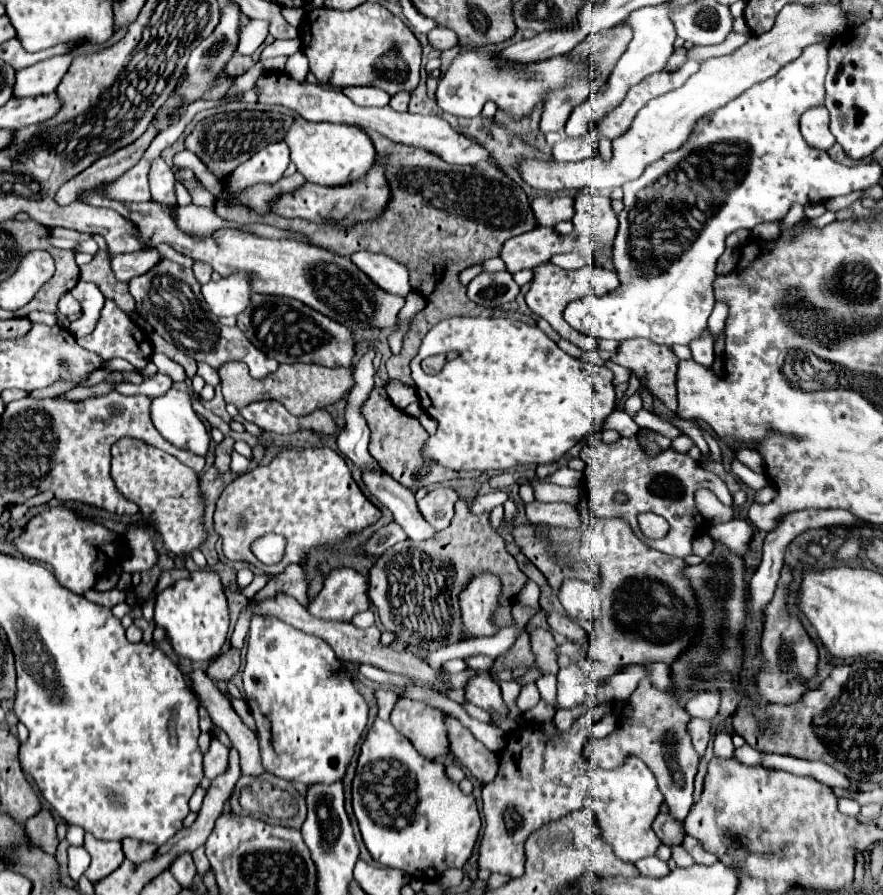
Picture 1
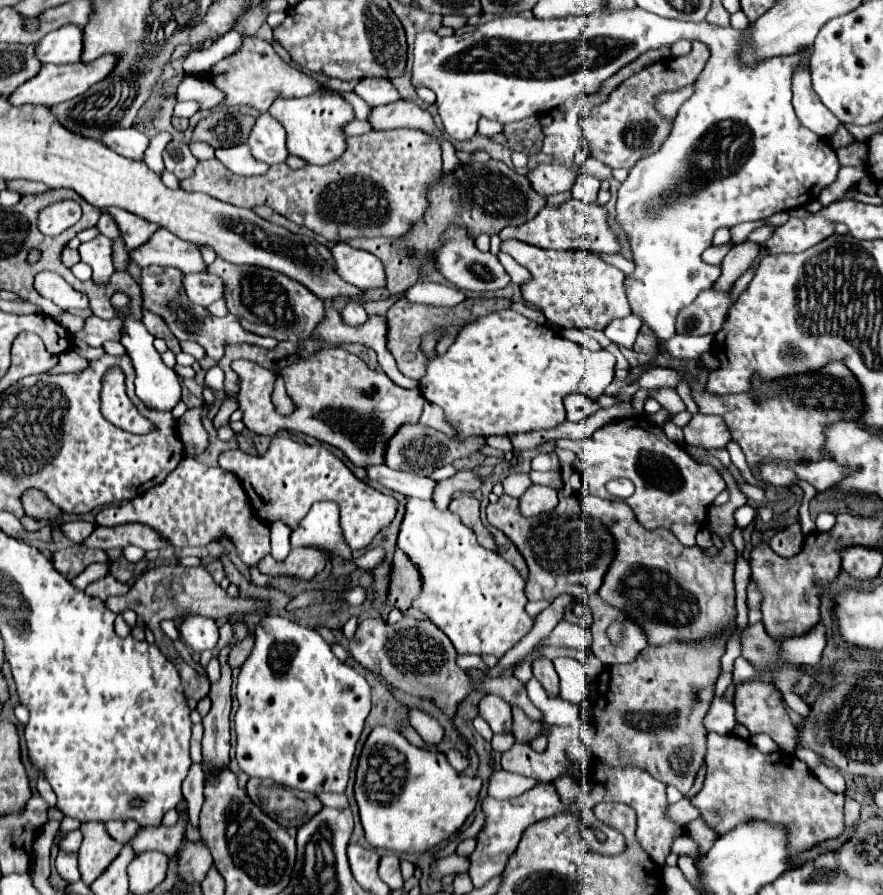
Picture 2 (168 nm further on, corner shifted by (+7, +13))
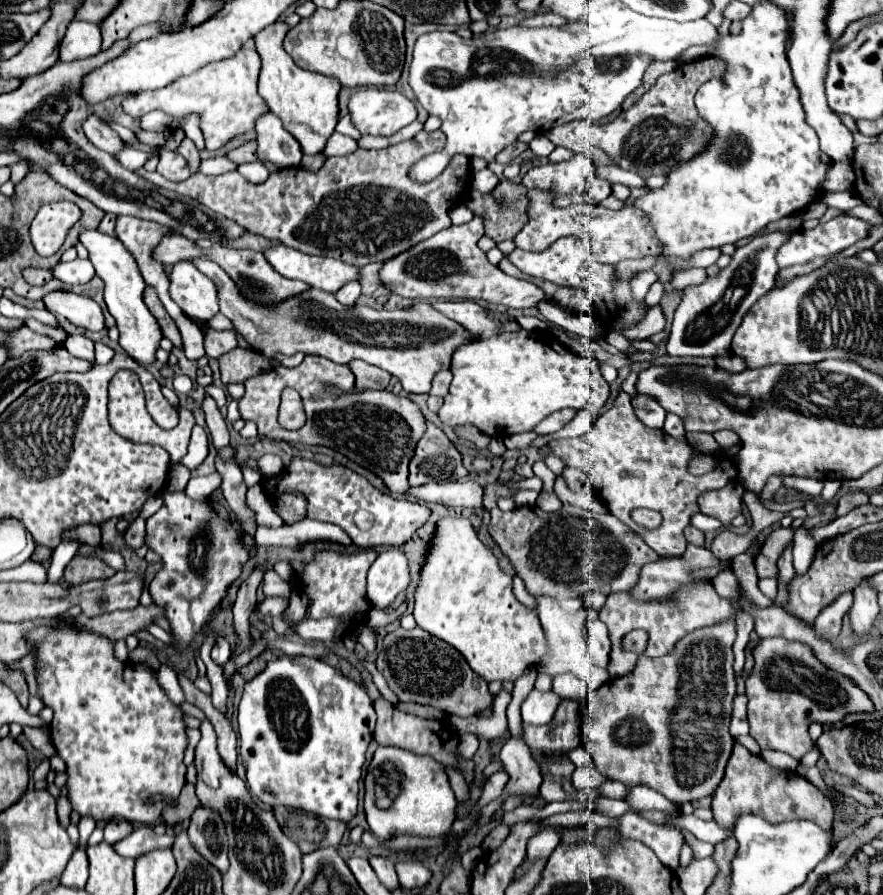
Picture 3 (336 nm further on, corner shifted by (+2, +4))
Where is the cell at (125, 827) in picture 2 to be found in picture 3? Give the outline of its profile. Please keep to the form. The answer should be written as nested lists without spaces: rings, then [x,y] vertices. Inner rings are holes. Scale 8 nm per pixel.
[[[114,818],[112,822],[108,822],[104,826],[104,840],[108,844],[116,844],[118,840],[126,838],[132,830],[134,830],[134,826],[130,822],[124,822],[124,818]]]

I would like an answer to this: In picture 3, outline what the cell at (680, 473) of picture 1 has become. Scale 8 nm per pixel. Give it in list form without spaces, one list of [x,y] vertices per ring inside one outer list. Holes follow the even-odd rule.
[[[620,392],[618,398],[614,400],[614,406],[604,412],[596,424],[590,428],[588,434],[580,436],[580,438],[570,438],[570,440],[554,440],[550,442],[550,448],[552,448],[552,454],[556,454],[558,458],[562,458],[568,466],[576,466],[578,470],[586,472],[592,482],[598,486],[598,492],[600,492],[600,498],[602,502],[606,504],[606,508],[618,518],[622,520],[632,532],[636,532],[652,550],[656,550],[660,556],[680,556],[684,554],[686,550],[686,538],[684,538],[684,528],[690,524],[690,516],[698,512],[698,504],[696,504],[696,498],[700,492],[704,490],[718,490],[718,488],[724,488],[726,484],[734,482],[738,478],[738,469],[735,460],[726,456],[724,452],[716,452],[712,454],[716,458],[716,466],[712,472],[708,474],[702,474],[702,476],[694,476],[688,472],[688,462],[692,458],[698,458],[702,452],[694,446],[690,446],[690,442],[684,438],[684,440],[678,440],[670,434],[666,434],[664,430],[652,430],[652,428],[646,428],[642,426],[634,412],[632,412],[632,404],[630,404],[630,396],[626,392]],[[634,508],[650,508],[650,510],[658,510],[662,514],[662,524],[660,528],[656,530],[646,530],[642,526],[638,526],[632,518],[630,518],[630,512]]]

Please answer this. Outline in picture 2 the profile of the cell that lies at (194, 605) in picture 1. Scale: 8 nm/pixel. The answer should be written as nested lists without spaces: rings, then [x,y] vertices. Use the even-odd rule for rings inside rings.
[[[187,615],[179,619],[179,635],[197,653],[213,649],[219,639],[219,627],[213,619],[203,615]]]

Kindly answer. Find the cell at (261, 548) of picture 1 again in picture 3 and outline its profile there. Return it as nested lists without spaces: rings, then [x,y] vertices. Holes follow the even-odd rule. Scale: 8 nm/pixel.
[[[266,597],[257,604],[256,610],[261,611],[265,615],[270,615],[271,617],[281,616],[288,604],[289,600],[285,598]]]

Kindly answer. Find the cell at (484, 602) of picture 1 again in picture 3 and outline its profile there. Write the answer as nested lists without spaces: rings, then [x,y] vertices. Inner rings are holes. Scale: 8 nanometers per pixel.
[[[448,516],[438,522],[436,538],[432,540],[416,590],[414,618],[422,630],[452,644],[468,660],[470,668],[486,682],[516,682],[524,674],[524,670],[536,666],[546,654],[546,636],[540,626],[538,614],[516,600],[516,596],[512,594],[512,576],[504,574],[498,568],[494,554],[478,540],[472,524],[458,516]]]

